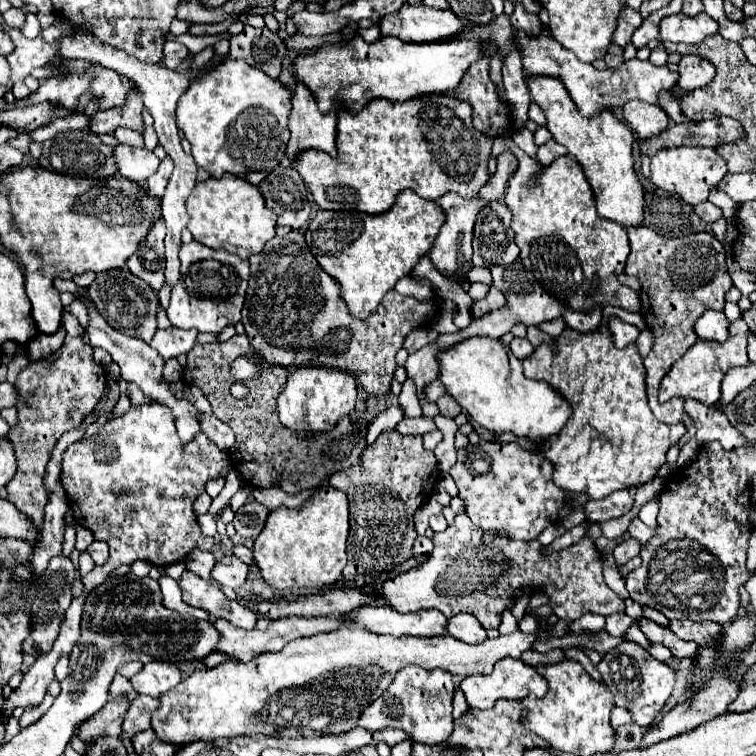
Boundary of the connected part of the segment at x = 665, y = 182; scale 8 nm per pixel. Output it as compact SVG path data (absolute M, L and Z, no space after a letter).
M670 147L670 149L660 149L652 157L652 173L650 179L656 187L678 195L684 203L698 205L708 199L710 189L728 173L724 159L716 153L712 147Z

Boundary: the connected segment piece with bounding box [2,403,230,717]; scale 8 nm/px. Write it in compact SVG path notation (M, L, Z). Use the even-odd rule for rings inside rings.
M152 403L152 405L138 405L130 407L124 415L114 417L106 421L100 431L88 439L80 439L78 443L72 443L64 455L62 455L62 473L60 473L60 483L66 491L68 505L72 509L72 515L78 525L90 529L94 533L94 539L106 541L110 547L110 559L106 565L95 566L88 575L82 575L80 581L84 585L84 593L80 599L74 599L70 609L66 611L66 619L60 627L60 635L54 641L54 647L50 653L42 655L36 659L36 663L28 669L24 675L20 687L4 701L2 711L6 717L12 715L14 707L36 707L46 695L46 687L54 679L54 665L60 655L70 655L74 643L80 637L80 619L82 619L82 605L88 597L88 593L98 587L100 583L106 581L106 577L118 569L120 565L132 565L134 561L142 559L148 561L156 567L168 567L172 563L184 561L186 555L194 549L200 547L204 551L212 551L214 539L208 537L204 539L200 533L200 525L196 521L196 515L192 511L194 499L204 493L204 485L212 477L220 477L224 465L228 467L228 455L224 455L214 443L204 433L198 433L192 443L185 445L180 441L174 425L172 411L164 407L162 403Z

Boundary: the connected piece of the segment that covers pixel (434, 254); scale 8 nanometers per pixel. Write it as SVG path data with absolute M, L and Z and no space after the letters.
M446 193L444 197L438 199L438 205L442 207L446 219L440 227L440 233L432 245L432 249L426 253L426 257L432 261L432 265L436 267L436 271L448 279L458 281L460 285L464 281L468 281L468 271L474 267L472 265L472 235L474 235L474 221L478 211L486 205L488 201L482 199L462 199L456 193Z

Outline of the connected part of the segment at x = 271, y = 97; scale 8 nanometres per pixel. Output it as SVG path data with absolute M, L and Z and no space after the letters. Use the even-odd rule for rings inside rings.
M226 59L212 73L192 83L180 99L176 119L192 145L198 167L206 169L214 179L226 173L242 177L250 171L272 171L284 159L290 139L290 99L292 91L284 83L270 79L246 61Z

